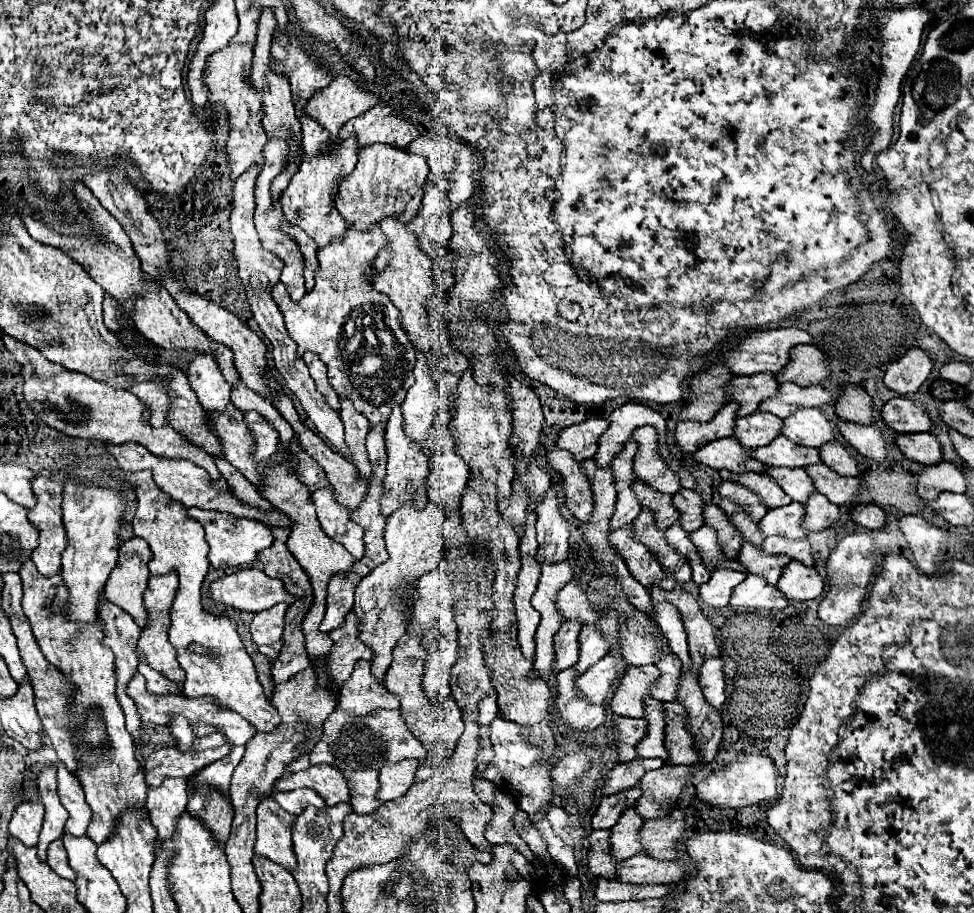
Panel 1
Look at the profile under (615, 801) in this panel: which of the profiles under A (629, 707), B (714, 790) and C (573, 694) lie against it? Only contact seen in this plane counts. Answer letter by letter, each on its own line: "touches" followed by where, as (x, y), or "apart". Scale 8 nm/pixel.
A: apart
B: apart
C: apart

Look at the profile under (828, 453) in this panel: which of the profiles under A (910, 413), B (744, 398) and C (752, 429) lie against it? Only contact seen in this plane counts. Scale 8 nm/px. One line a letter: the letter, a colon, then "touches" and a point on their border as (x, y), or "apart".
A: apart
B: apart
C: apart

